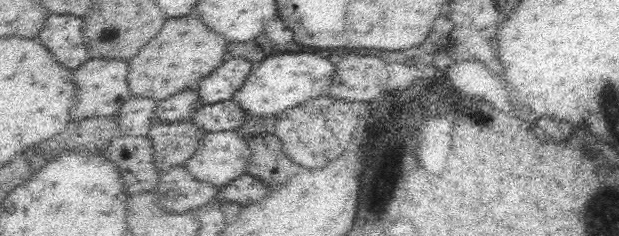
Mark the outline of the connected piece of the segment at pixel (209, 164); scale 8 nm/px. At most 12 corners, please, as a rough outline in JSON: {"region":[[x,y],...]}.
{"region":[[236,130],[206,132],[183,163],[191,177],[224,186],[242,176]]}

